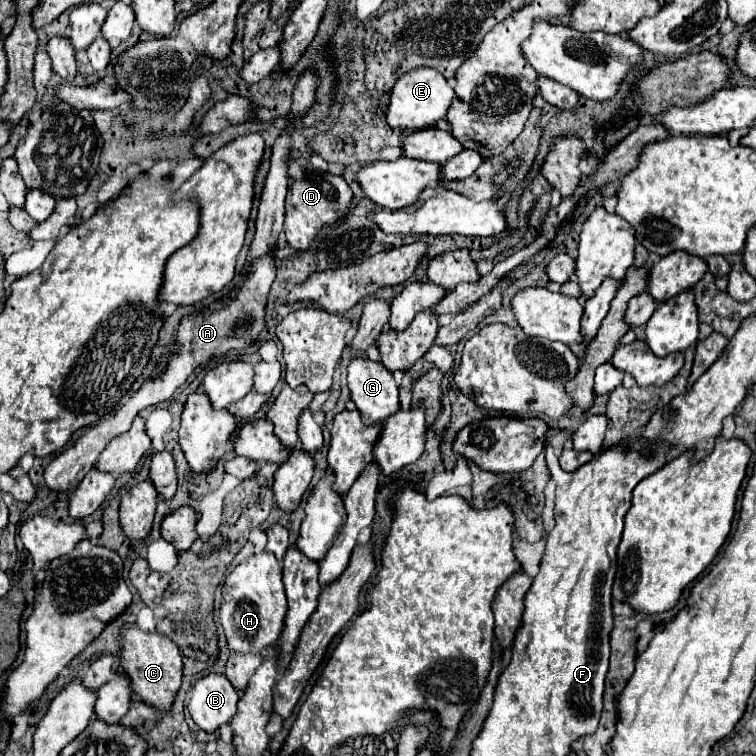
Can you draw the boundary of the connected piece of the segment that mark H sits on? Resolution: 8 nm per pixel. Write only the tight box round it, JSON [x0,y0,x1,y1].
[219,524,291,654]

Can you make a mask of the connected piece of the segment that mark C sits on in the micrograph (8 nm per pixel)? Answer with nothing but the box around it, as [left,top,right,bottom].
[121,624,183,712]

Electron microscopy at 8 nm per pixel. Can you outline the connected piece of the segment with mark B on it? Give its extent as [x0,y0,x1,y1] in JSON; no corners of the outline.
[187,674,239,732]

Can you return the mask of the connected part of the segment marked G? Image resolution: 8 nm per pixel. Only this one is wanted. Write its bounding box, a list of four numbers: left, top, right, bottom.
[347,358,399,424]

